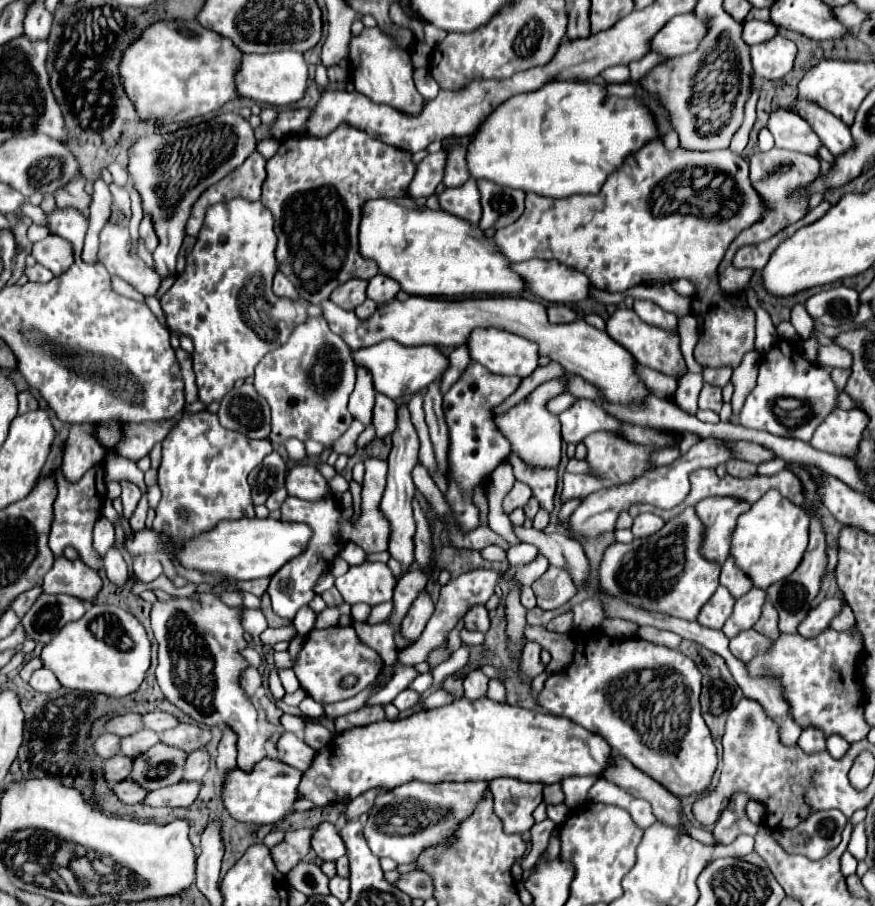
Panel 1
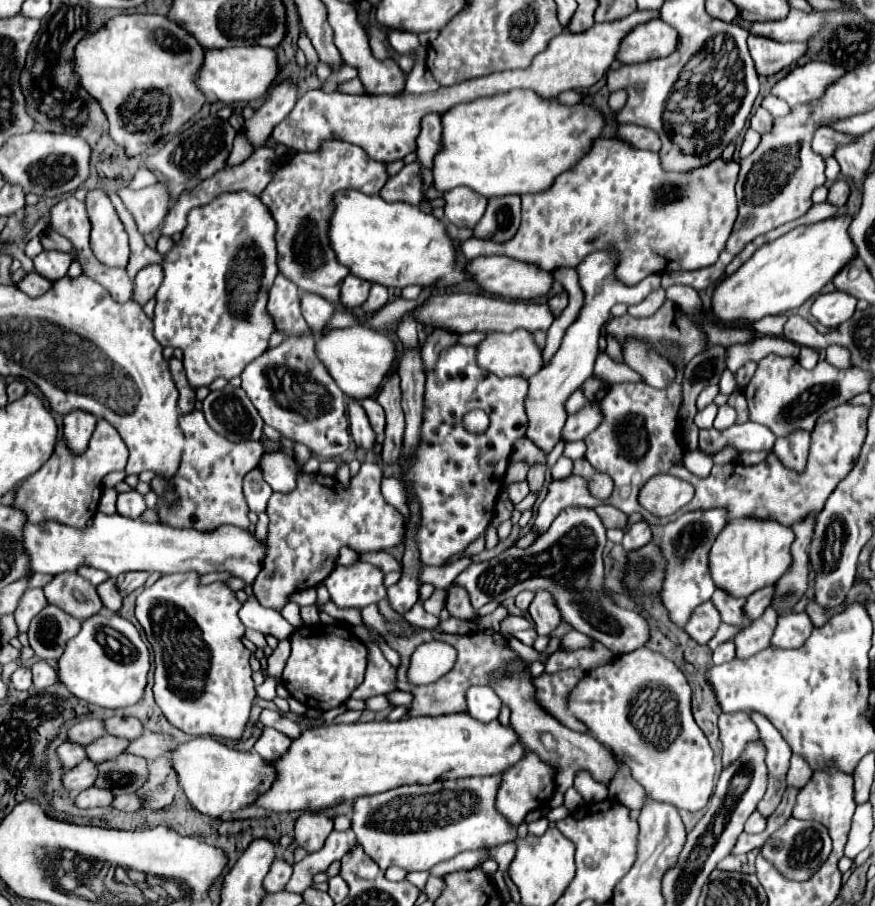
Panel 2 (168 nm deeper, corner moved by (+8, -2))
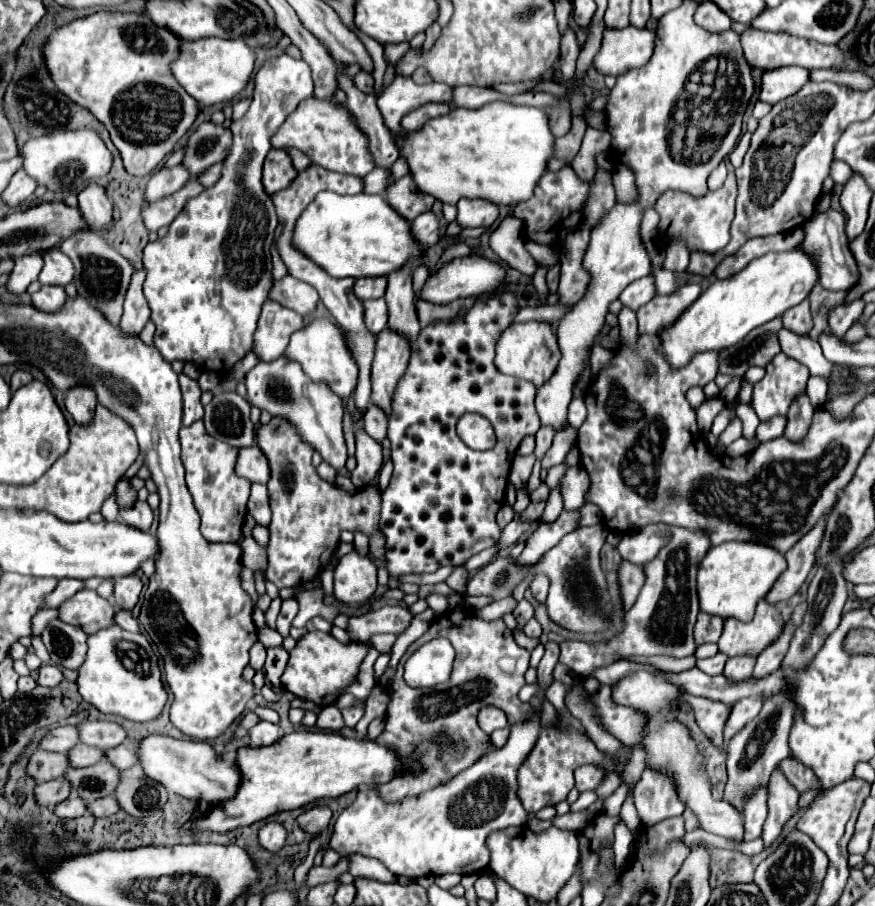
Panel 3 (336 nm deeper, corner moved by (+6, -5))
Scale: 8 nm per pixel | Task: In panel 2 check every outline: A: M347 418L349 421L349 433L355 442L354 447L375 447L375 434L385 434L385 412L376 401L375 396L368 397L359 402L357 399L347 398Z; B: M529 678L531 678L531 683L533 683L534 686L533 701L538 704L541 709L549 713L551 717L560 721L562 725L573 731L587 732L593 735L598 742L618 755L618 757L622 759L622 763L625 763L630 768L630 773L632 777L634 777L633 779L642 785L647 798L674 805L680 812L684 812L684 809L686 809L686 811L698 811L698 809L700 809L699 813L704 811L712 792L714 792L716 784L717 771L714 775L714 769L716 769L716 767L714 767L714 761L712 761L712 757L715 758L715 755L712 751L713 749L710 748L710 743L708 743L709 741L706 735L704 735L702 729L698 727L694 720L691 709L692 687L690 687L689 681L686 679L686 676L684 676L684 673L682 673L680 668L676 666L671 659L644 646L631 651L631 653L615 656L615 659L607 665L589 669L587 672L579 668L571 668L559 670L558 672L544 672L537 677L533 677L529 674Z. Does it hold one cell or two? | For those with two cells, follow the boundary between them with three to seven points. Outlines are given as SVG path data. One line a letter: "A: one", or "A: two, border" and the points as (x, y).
A: two, border (361, 402), (371, 429), (375, 433)
B: two, border (585, 672), (566, 694), (565, 701), (566, 708), (585, 726), (587, 731)

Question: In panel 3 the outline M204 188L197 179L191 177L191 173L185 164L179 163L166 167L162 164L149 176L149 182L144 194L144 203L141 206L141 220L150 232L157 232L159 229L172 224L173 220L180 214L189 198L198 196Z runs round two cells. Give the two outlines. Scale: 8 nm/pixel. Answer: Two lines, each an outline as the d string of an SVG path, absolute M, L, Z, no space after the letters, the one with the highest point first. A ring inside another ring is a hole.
M179 163L171 167L162 164L149 176L144 201L160 200L160 197L177 192L188 183L188 179L191 179L191 173L185 164Z
M191 177L184 187L168 196L160 197L160 200L144 201L141 206L141 220L150 232L172 224L173 220L180 214L189 198L198 196L204 188L197 179Z

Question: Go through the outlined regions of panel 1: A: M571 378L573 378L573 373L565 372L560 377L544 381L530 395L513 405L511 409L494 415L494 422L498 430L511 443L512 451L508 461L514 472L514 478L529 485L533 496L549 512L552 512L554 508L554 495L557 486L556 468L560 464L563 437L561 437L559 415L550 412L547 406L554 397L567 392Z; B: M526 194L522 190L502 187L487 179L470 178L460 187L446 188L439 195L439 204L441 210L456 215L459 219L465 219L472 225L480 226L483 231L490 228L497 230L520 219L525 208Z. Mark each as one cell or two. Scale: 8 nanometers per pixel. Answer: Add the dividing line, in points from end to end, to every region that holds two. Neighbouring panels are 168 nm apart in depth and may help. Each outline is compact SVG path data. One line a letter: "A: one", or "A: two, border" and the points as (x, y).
A: two, border (511, 454), (517, 454), (530, 464), (553, 466), (555, 468)
B: two, border (477, 180), (476, 185), (479, 190), (482, 209), (481, 217), (478, 221), (479, 225)

